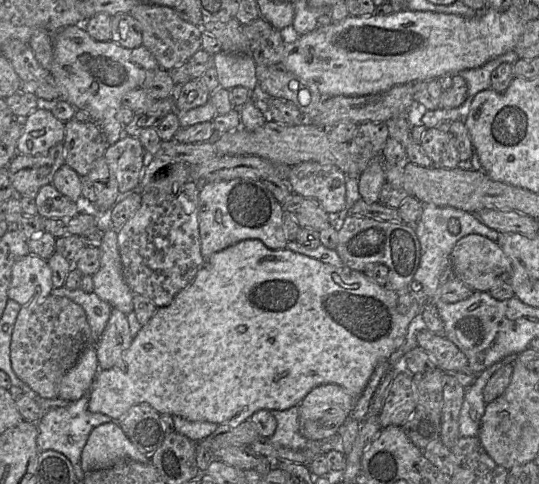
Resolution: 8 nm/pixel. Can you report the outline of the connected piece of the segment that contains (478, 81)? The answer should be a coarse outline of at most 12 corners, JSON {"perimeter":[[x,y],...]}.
{"perimeter":[[509,51],[481,67],[457,73],[468,86],[461,105],[463,122],[475,95],[491,88],[491,75],[502,63],[514,64],[518,55]]}

